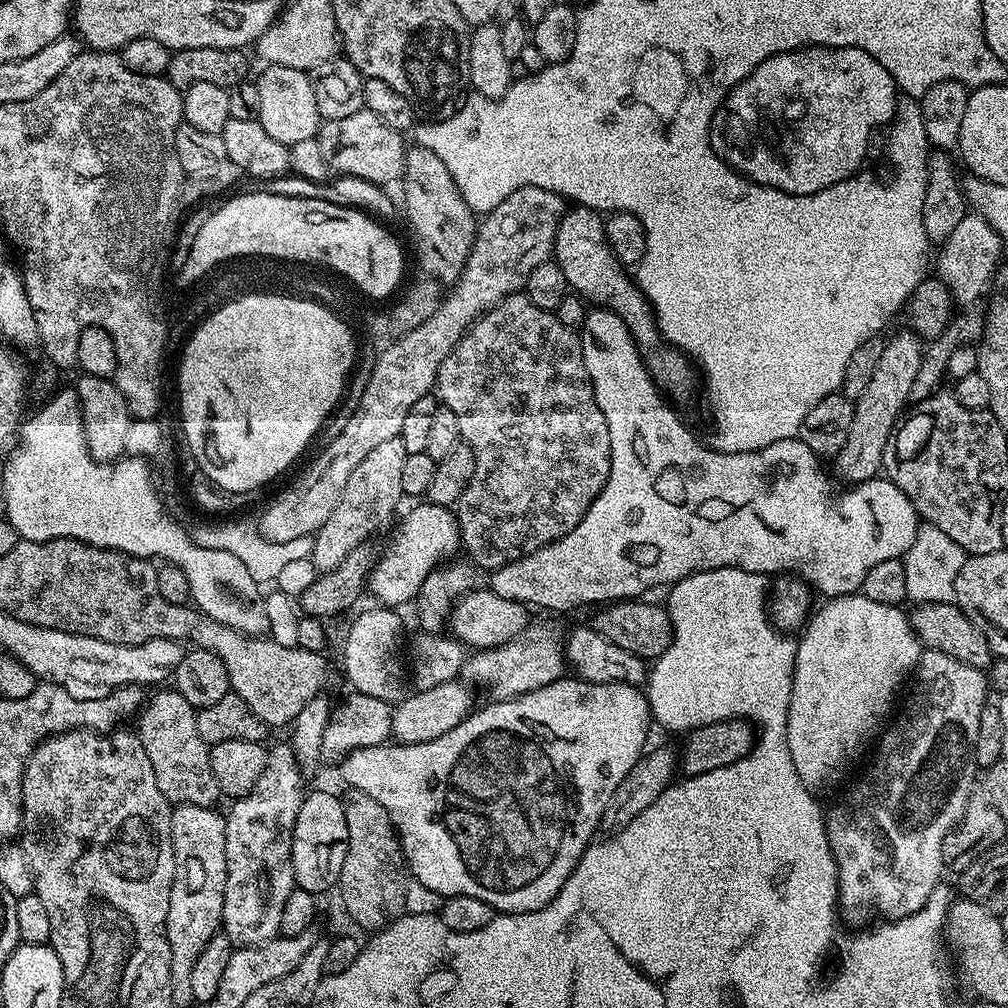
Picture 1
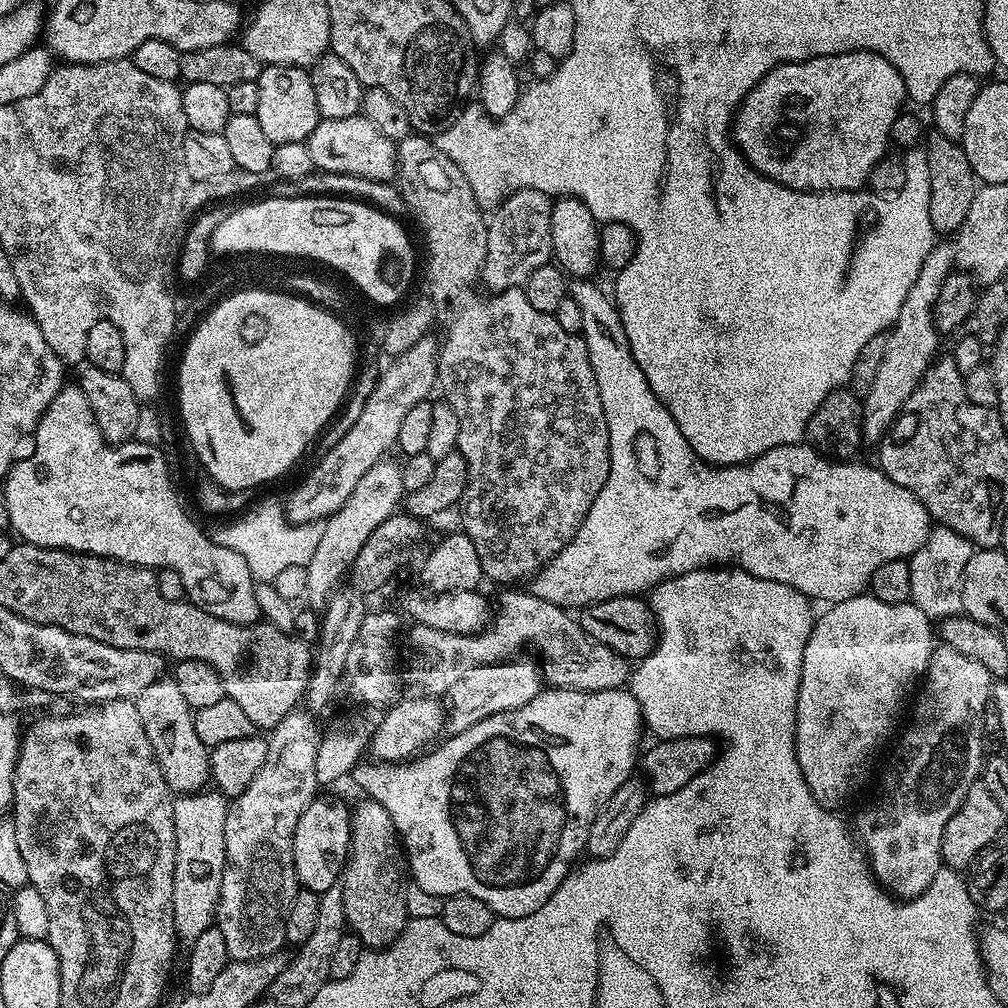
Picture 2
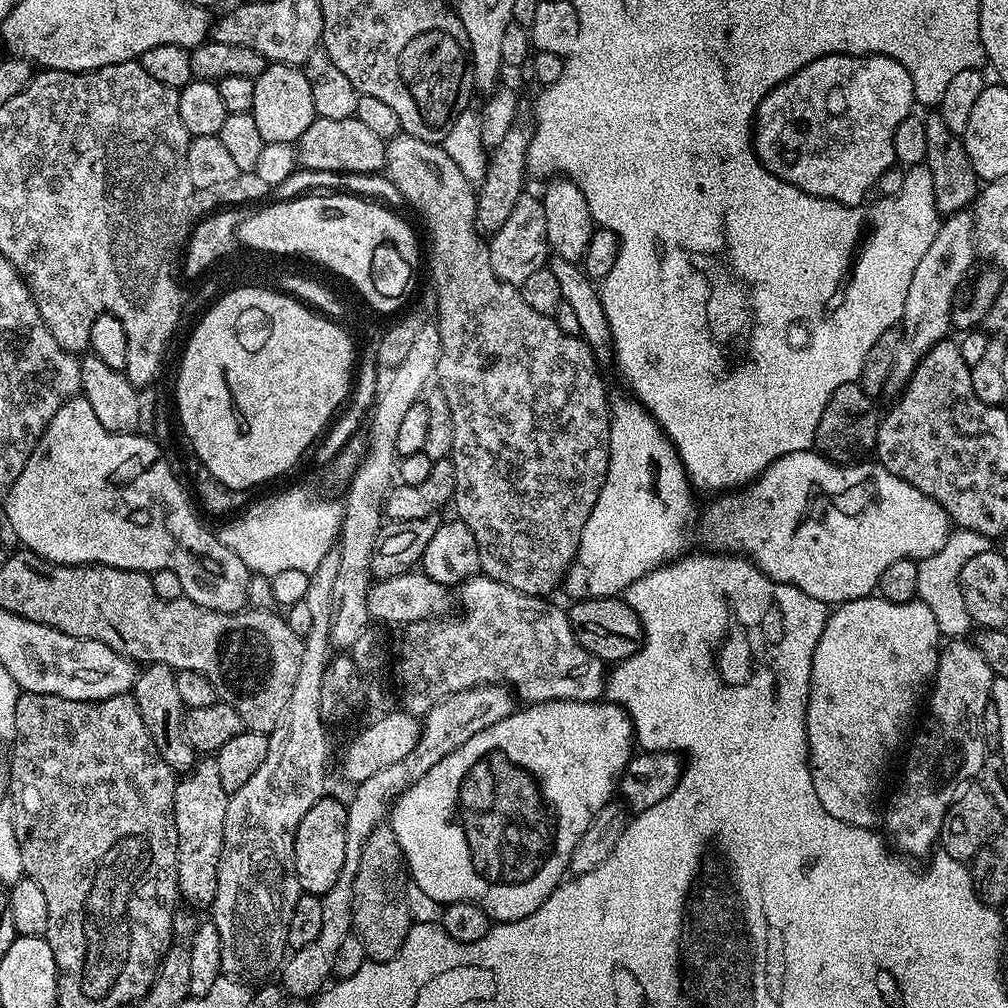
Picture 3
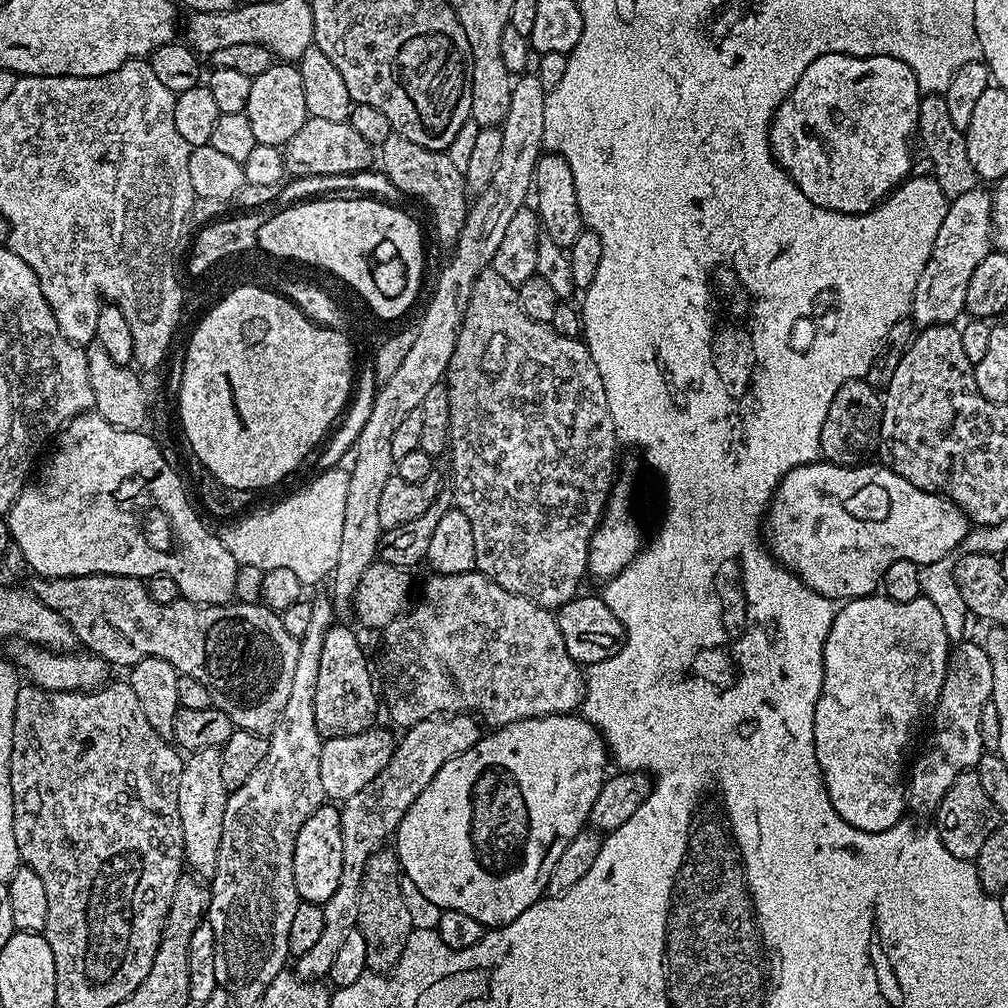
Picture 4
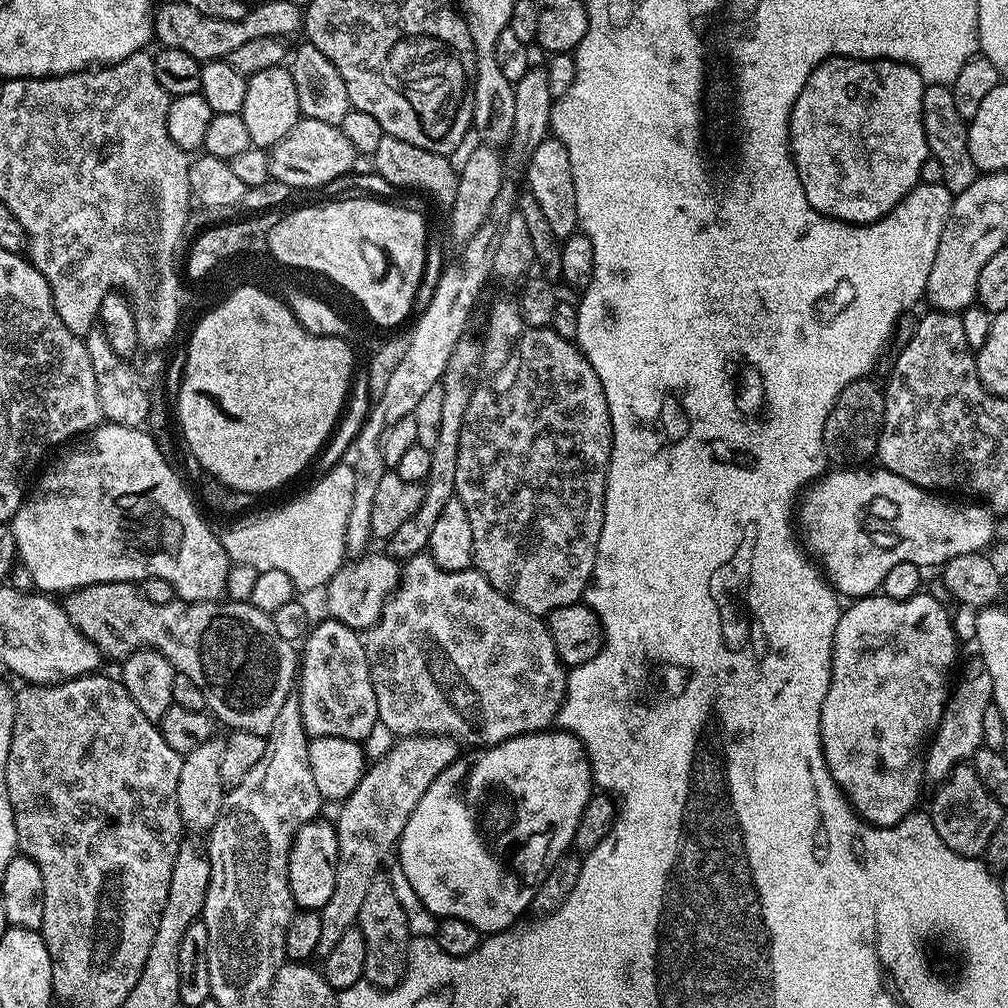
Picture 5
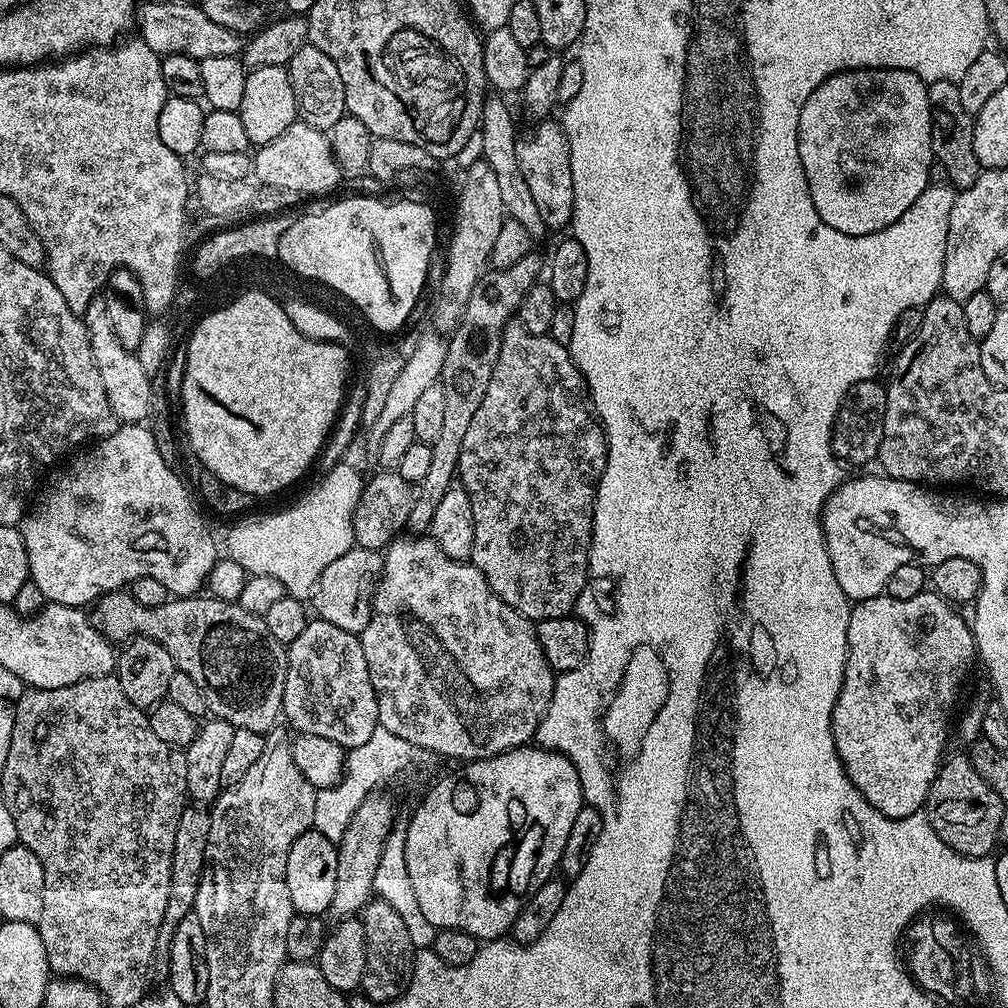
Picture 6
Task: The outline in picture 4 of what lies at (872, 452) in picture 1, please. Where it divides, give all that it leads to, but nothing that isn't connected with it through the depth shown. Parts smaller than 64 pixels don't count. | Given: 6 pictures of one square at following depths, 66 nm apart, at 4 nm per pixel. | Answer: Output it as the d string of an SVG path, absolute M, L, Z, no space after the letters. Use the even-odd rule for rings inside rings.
M977 186L958 199L949 203L946 218L942 218L942 227L938 230L938 238L934 238L934 246L930 250L930 258L922 270L922 278L918 278L918 286L914 286L914 298L910 319L913 325L928 328L931 324L956 324L959 316L965 315L966 288L970 286L970 277L978 267L978 262L986 258L992 243L992 197L983 187Z

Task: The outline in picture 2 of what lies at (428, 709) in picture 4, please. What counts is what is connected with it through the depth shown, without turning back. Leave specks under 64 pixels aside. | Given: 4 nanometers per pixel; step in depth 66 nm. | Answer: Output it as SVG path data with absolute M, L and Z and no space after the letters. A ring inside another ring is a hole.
M504 590L500 601L495 601L494 615L483 632L471 636L455 636L442 630L434 630L425 624L416 624L406 632L406 648L412 651L412 657L406 660L406 684L413 688L415 695L420 698L440 698L447 694L462 678L465 672L474 670L483 664L495 664L505 660L511 660L524 643L533 644L540 651L539 659L542 661L542 676L553 688L569 688L570 690L582 690L583 692L597 692L598 690L610 690L611 688L624 688L630 680L630 664L623 656L606 646L594 643L588 635L580 629L579 623L572 620L567 611L554 602L546 602L542 598L533 596L531 591L512 592L516 590Z

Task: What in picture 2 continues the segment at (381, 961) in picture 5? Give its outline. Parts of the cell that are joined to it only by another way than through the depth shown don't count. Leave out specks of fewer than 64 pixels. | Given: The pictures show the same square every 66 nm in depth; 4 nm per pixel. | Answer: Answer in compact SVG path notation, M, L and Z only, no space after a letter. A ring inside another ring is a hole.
M360 798L352 813L352 846L342 873L344 889L344 918L351 935L357 936L365 949L388 948L407 926L410 913L406 894L410 869L394 818L377 800Z

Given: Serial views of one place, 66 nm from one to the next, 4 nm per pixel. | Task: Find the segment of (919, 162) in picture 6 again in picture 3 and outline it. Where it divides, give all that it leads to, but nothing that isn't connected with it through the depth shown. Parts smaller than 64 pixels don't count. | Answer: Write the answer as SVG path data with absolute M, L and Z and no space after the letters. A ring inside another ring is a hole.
M823 56L802 66L802 70L798 70L793 76L786 78L774 90L770 90L770 94L766 94L766 98L762 98L754 121L756 157L764 163L766 170L770 170L775 176L782 178L784 183L798 186L798 190L802 190L806 194L823 200L833 200L835 204L841 206L862 204L869 199L868 191L883 178L884 171L895 162L896 131L899 130L900 123L911 114L915 104L914 82L910 78L906 66L894 62L894 58L889 56Z

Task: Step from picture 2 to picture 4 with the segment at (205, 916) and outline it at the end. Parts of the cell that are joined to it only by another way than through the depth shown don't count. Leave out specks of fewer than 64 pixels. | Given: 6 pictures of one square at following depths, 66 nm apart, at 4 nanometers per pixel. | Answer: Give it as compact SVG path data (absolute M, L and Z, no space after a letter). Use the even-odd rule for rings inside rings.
M219 748L198 750L184 760L178 782L178 814L182 822L184 859L187 867L204 882L211 881L218 866L218 842L222 842L222 814L226 814L228 793L222 782L222 754Z

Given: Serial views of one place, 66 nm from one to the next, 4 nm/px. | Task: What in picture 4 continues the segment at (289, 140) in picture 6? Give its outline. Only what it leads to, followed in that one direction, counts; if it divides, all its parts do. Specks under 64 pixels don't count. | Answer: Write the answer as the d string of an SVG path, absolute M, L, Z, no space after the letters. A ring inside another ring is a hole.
M309 116L308 121L302 126L302 130L298 130L298 134L294 134L294 138L290 138L290 142L286 142L282 146L284 153L284 171L289 177L297 176L318 176L318 175L348 175L351 172L363 172L369 167L368 164L373 163L374 148L368 144L362 134L358 134L358 130L354 130L351 124L347 122L330 122L323 118L314 118Z

